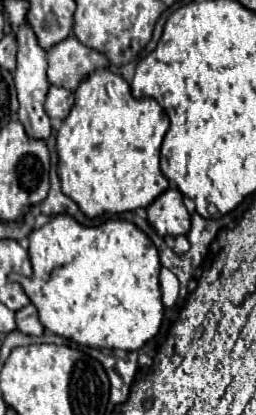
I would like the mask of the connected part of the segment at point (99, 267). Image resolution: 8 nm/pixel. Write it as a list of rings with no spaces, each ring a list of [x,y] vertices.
[[[67,214],[53,216],[43,228],[29,234],[29,258],[33,276],[21,278],[19,282],[37,308],[41,324],[53,334],[79,346],[135,352],[159,332],[163,320],[159,254],[155,244],[131,222],[107,220],[101,226],[81,226]]]

